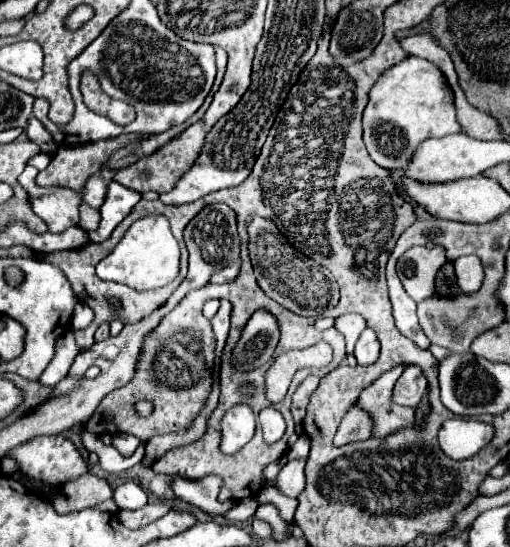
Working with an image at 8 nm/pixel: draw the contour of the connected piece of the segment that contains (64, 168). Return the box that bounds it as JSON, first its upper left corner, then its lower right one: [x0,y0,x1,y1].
[36,133,151,189]

